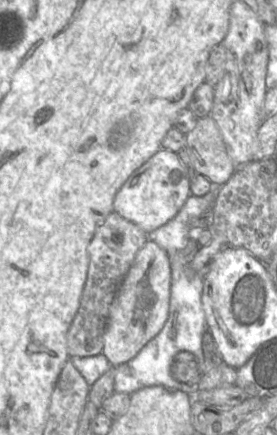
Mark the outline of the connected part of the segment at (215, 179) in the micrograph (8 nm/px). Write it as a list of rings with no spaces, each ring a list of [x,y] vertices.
[[[210,116],[198,119],[196,126],[186,135],[186,148],[194,171],[207,178],[213,188],[224,185],[236,168]]]

